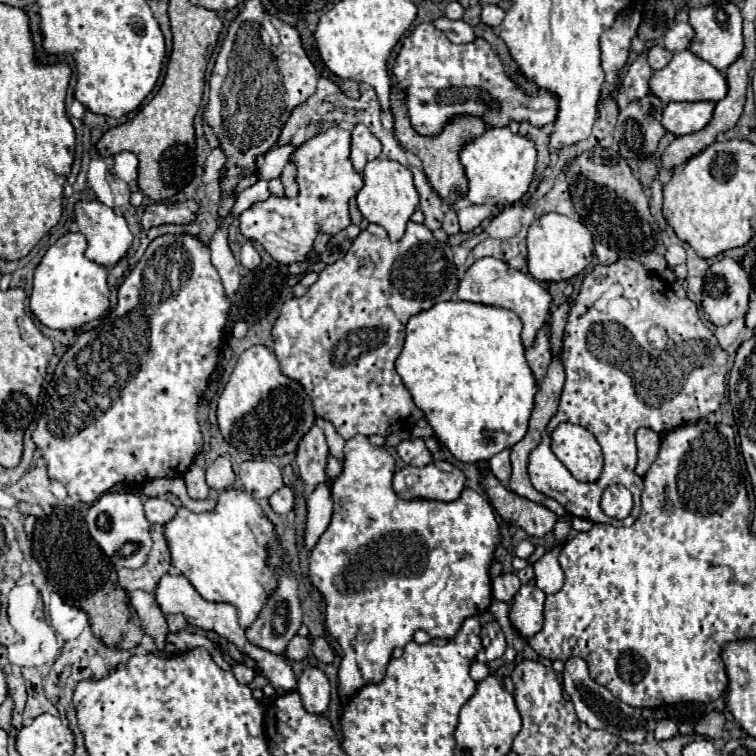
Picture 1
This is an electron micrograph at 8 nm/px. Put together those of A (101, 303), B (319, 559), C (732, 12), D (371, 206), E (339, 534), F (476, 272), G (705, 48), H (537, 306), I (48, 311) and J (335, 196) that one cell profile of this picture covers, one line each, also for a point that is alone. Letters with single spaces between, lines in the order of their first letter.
A I
B E
C G
D
F H
J

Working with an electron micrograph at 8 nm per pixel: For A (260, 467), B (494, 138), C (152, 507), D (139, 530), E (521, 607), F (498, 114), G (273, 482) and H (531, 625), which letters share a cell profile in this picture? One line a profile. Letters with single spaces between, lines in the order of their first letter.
A G
B
C
D
E H
F

